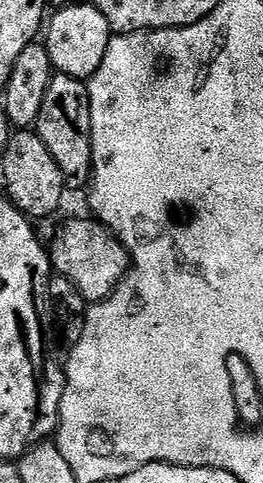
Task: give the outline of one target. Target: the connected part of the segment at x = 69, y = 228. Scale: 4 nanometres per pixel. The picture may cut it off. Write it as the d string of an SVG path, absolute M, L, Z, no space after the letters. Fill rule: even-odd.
M95 218L69 221L63 233L49 244L49 255L52 269L62 279L68 280L87 302L107 299L129 271L127 248L106 224Z

